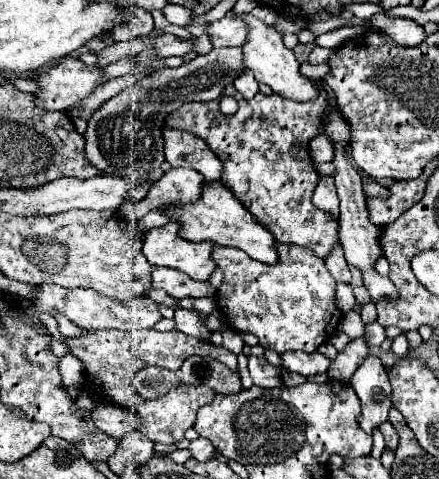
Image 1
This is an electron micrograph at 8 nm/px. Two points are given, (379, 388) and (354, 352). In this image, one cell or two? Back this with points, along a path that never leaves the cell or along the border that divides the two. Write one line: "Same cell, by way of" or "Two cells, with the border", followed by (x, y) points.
Two cells, with the border (350, 382), (352, 374), (356, 371), (356, 368), (368, 357), (368, 355)

